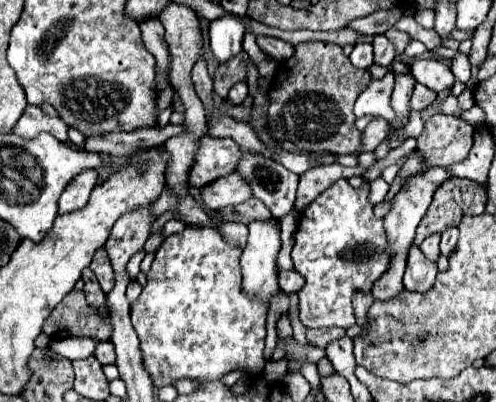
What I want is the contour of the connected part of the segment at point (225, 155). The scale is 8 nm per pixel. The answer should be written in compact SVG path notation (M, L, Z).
M207 135L201 137L193 169L189 171L189 185L203 187L233 173L239 157L239 145L233 139L213 139Z

